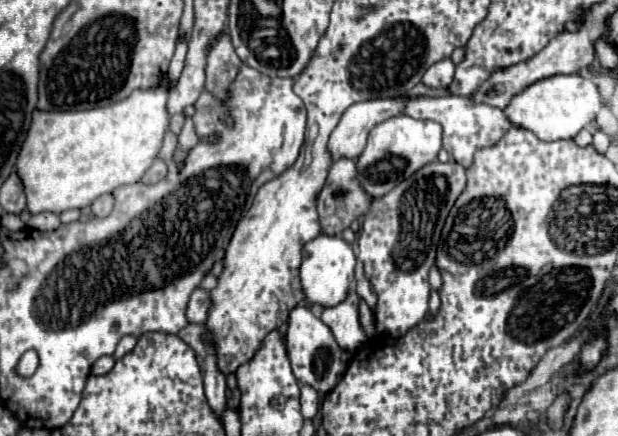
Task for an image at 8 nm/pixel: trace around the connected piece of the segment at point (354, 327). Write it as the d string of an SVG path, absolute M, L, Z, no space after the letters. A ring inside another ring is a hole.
M350 291L342 303L338 303L336 307L328 307L322 313L322 321L330 327L338 345L344 351L356 351L366 341L364 329L358 319L358 303L360 303L358 293Z

